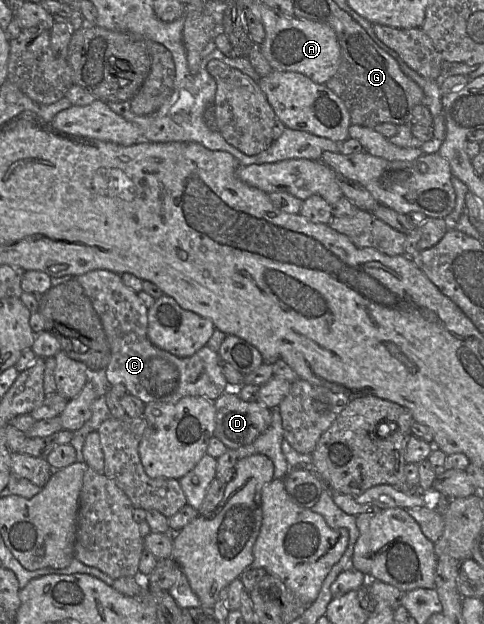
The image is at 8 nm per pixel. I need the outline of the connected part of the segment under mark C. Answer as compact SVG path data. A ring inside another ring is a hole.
M97 269L73 277L89 297L109 342L111 358L105 374L110 385L122 384L127 394L137 397L144 404L175 403L188 396L215 401L230 389L222 373L222 359L207 346L190 357L179 358L151 343L147 336L148 308L137 293L123 283L119 274Z

